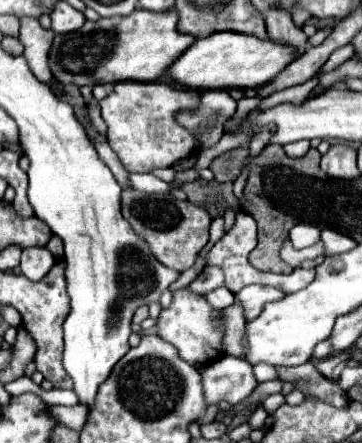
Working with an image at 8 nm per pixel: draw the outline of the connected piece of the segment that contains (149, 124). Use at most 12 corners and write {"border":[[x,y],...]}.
{"border":[[158,82],[114,84],[100,100],[128,172],[198,152],[174,120],[200,94]]}

